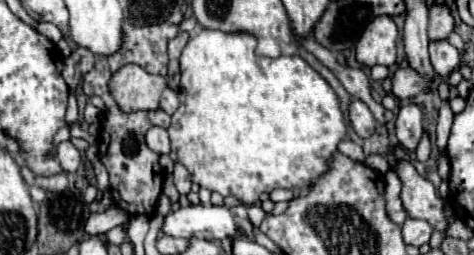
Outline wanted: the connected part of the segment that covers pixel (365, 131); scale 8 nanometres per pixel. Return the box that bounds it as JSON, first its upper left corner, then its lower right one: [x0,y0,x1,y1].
[348,99,376,137]

